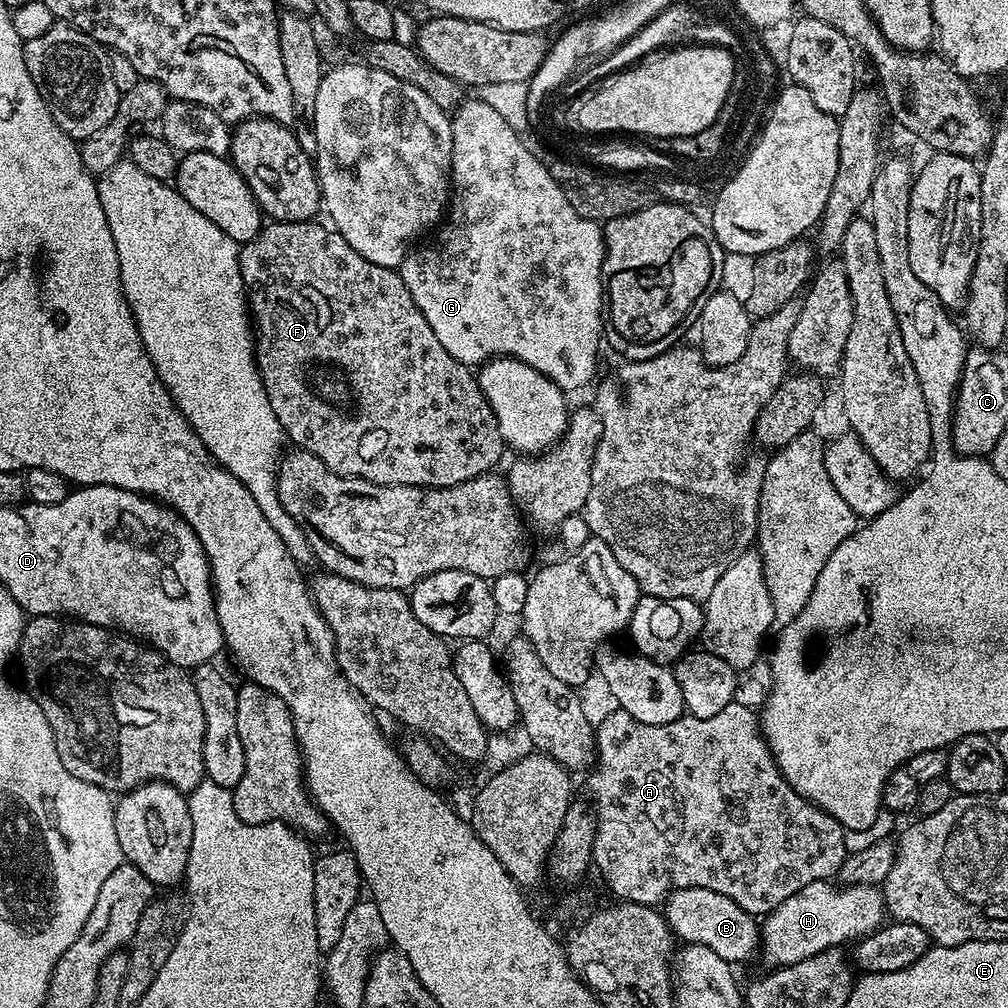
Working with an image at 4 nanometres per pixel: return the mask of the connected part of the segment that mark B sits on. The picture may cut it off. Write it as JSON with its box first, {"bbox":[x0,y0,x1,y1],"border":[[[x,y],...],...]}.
{"bbox":[662,888,760,965],"border":[[[677,888],[668,893],[662,904],[662,915],[668,927],[684,944],[710,946],[718,958],[729,964],[739,965],[739,960],[748,960],[757,955],[760,947],[760,924],[742,906],[738,906],[726,894],[718,894],[705,888]]]}

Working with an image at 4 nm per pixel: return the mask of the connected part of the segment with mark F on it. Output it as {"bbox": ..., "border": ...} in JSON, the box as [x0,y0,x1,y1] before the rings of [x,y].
{"bbox":[240,220,506,488],"border":[[[312,220],[302,222],[268,222],[261,227],[255,240],[249,240],[240,249],[240,273],[244,291],[248,298],[248,311],[254,325],[254,347],[256,365],[262,382],[266,386],[266,398],[270,398],[270,410],[278,418],[280,429],[289,441],[293,440],[297,449],[322,458],[322,462],[332,472],[340,476],[354,476],[357,480],[369,480],[375,484],[409,484],[411,488],[449,488],[467,480],[491,473],[492,468],[506,452],[506,445],[496,415],[482,394],[477,373],[469,365],[458,362],[438,342],[430,322],[422,318],[422,310],[414,306],[410,290],[402,282],[399,271],[386,266],[374,266],[367,258],[362,258],[342,234],[327,223],[316,224]]]}

